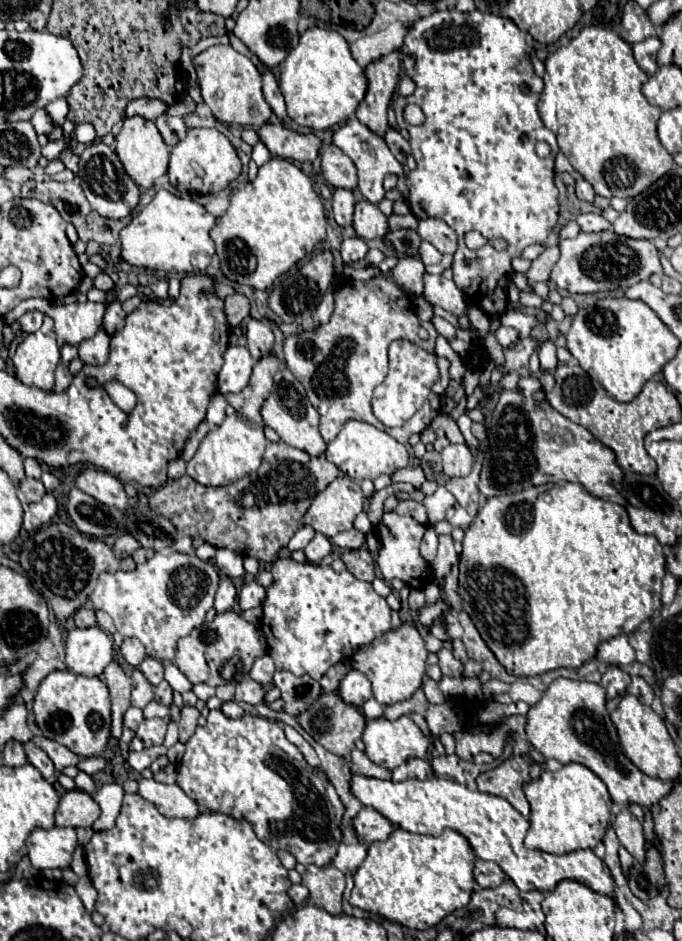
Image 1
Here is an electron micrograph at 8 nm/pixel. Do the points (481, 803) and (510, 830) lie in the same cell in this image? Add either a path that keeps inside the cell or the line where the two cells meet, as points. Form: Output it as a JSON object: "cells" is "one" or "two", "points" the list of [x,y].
{"cells":"one","points":[[502,808]]}

